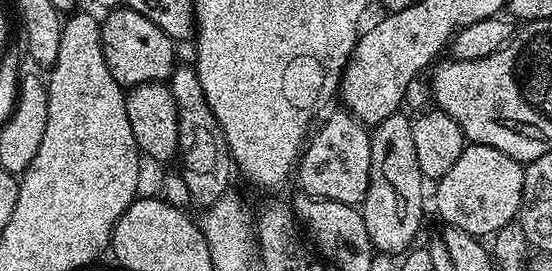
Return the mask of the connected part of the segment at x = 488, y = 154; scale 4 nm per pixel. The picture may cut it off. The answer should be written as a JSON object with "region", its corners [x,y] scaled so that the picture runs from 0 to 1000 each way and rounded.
{"region":[[[846,528],[819,627],[790,668],[786,753],[817,841],[848,849],[868,878],[893,875],[915,827],[933,823],[946,768],[949,620],[940,594],[891,539]]]}

